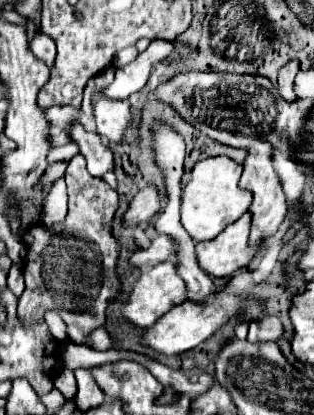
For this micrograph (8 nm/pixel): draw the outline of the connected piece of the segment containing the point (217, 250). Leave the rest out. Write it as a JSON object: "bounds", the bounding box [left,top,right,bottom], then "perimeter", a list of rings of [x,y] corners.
{"bounds":[197,211,265,277],"perimeter":[[[249,211],[221,231],[215,239],[197,243],[197,259],[199,265],[215,275],[229,277],[231,273],[247,267],[251,259],[265,247],[265,243],[257,243],[257,247],[249,247],[249,227],[253,219],[249,219]]]}

